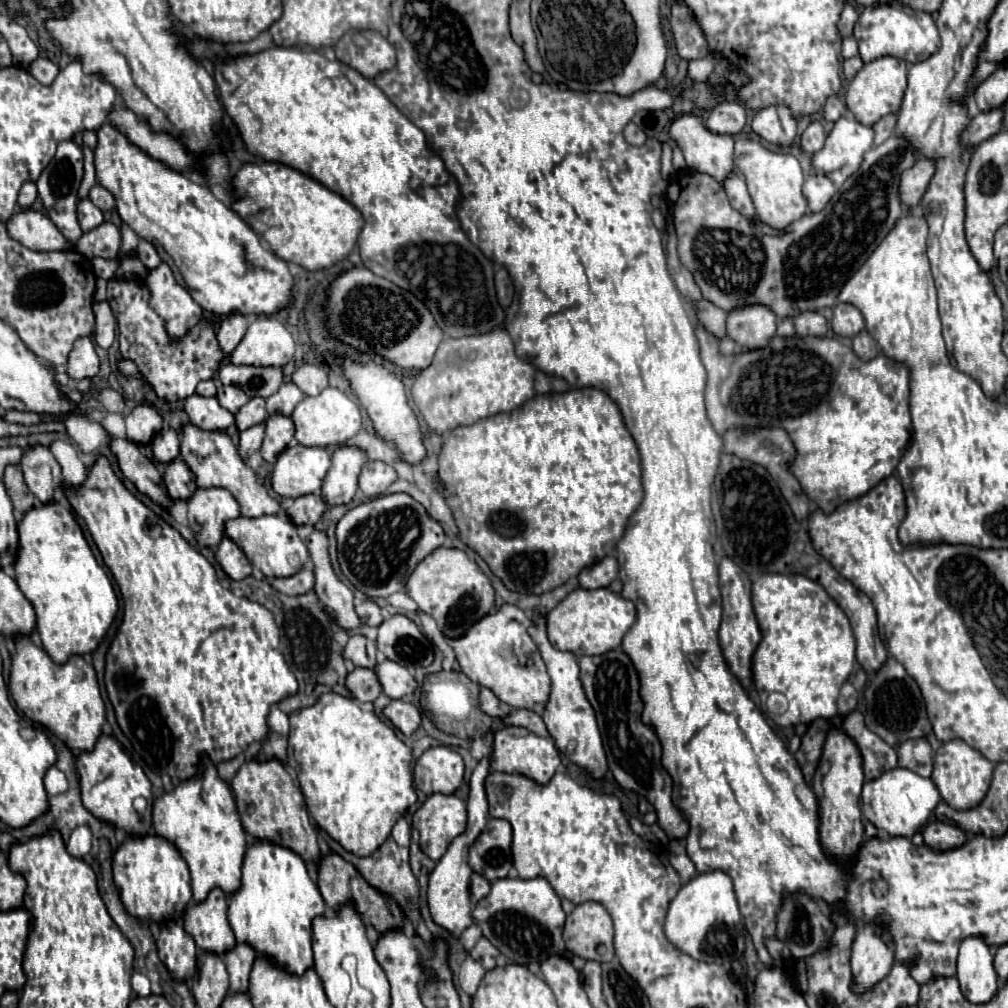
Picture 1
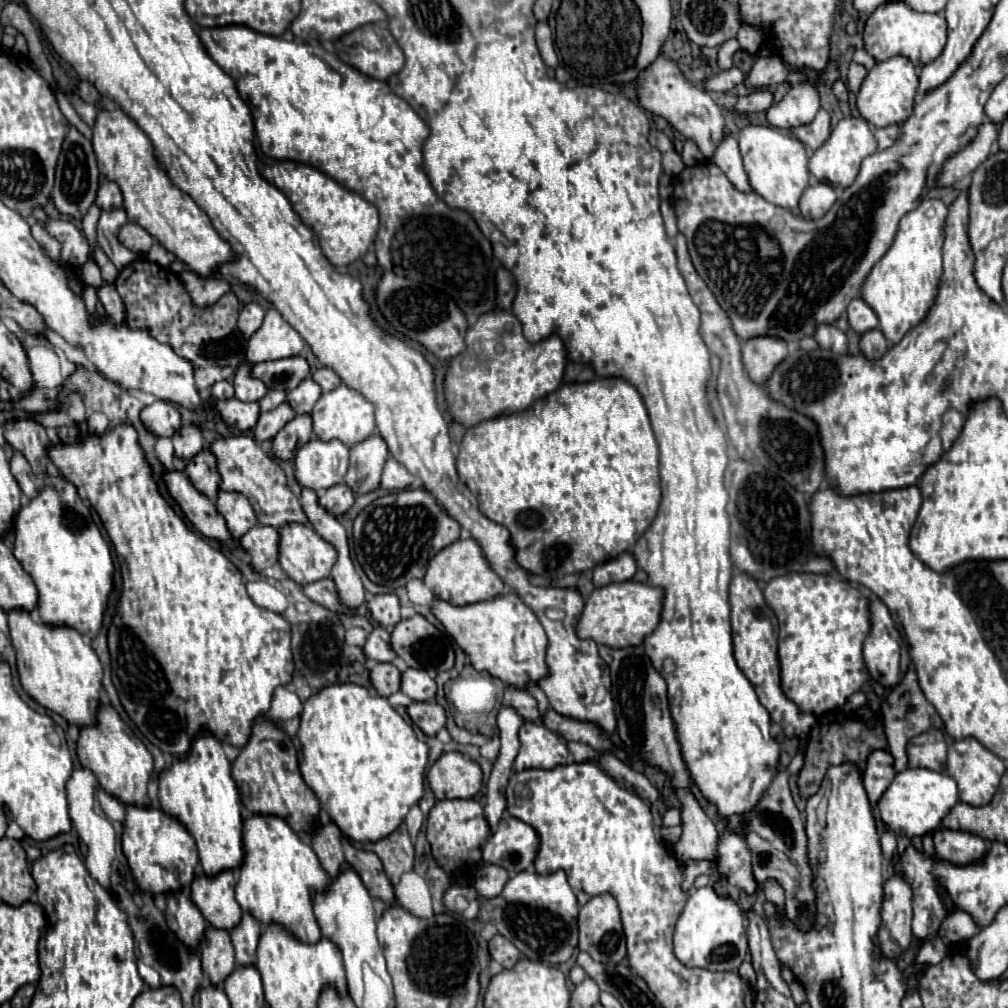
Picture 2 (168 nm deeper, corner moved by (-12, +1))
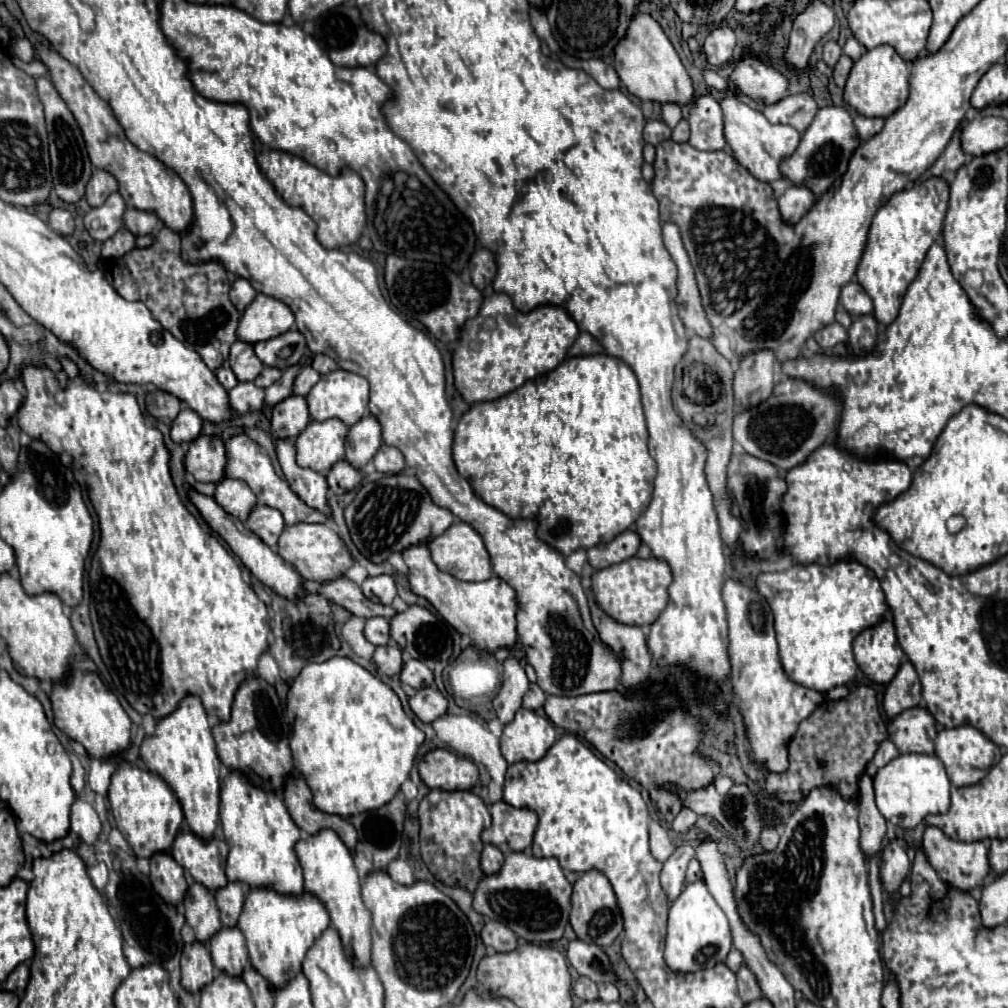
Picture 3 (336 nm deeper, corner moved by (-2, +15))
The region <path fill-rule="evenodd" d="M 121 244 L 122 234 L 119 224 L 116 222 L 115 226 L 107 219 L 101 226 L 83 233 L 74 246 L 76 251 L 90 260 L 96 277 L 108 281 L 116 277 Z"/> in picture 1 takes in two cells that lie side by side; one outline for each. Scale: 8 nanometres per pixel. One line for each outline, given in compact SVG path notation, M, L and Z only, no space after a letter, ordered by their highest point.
M107 219L101 226L83 233L74 246L76 251L91 260L119 258L121 244L122 234L119 224L116 222L115 226L115 224L111 224L110 219Z
M119 258L112 259L91 259L92 267L96 277L108 281L110 278L116 277L119 266Z

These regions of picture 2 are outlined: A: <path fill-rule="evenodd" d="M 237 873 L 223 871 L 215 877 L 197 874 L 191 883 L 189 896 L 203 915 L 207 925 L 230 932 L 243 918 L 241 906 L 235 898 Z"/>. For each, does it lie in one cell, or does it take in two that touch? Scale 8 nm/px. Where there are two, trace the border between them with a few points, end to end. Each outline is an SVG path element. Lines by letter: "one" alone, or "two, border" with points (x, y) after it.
A: one

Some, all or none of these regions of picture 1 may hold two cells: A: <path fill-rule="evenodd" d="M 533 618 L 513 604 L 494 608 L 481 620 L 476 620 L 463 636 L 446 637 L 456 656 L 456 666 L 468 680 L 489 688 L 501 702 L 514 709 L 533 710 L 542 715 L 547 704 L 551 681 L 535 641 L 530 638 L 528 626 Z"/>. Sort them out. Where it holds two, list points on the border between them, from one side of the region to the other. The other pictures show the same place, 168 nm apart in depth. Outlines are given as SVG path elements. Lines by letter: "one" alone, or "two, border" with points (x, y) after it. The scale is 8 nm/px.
A: one

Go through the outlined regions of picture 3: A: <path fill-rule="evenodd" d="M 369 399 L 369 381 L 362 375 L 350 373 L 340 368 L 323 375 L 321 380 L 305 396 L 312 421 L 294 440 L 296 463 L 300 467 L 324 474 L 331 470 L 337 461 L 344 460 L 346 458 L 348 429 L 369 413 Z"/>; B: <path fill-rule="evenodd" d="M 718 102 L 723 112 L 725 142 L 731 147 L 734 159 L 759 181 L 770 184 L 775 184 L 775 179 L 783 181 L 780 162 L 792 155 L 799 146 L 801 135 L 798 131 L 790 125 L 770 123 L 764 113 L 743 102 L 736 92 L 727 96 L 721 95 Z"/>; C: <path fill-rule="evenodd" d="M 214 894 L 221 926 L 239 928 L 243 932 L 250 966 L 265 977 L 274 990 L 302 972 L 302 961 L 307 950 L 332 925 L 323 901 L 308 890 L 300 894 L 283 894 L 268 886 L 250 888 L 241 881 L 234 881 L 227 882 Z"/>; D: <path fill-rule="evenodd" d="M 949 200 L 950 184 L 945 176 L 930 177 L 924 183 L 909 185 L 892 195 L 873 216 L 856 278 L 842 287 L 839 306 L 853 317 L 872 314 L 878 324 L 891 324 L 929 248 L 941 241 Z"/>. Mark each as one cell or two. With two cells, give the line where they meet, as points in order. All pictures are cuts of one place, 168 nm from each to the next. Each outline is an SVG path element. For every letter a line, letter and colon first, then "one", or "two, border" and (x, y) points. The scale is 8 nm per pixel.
A: two, border (312, 420), (325, 420), (336, 417), (348, 427)
B: one
C: two, border (250, 888), (244, 897), (243, 907), (239, 913), (236, 927)
D: two, border (855, 278), (872, 300), (872, 313)

